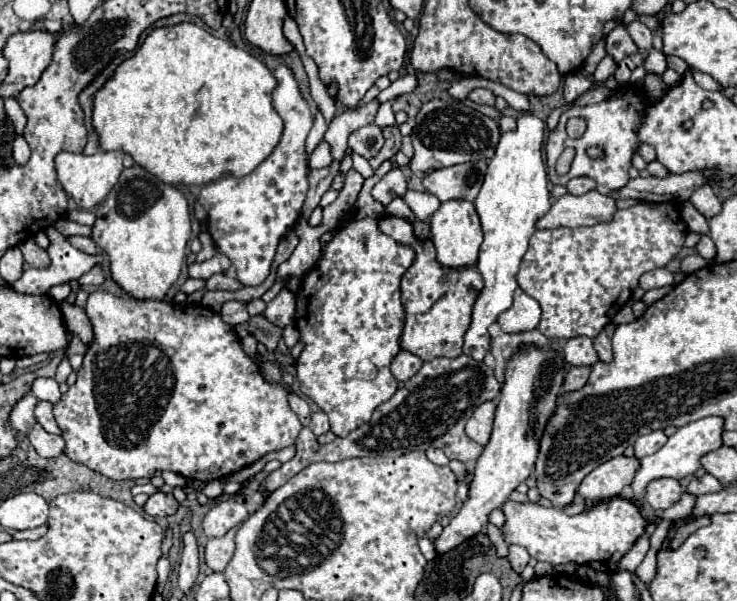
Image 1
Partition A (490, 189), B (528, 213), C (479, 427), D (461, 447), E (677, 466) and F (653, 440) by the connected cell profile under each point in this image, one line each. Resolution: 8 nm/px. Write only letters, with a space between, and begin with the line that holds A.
A B
C
D
E
F

